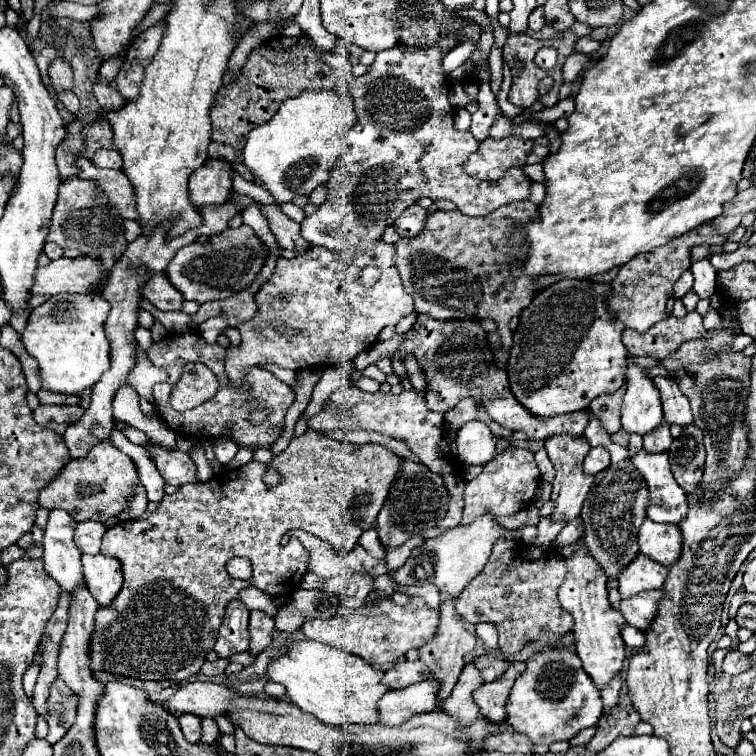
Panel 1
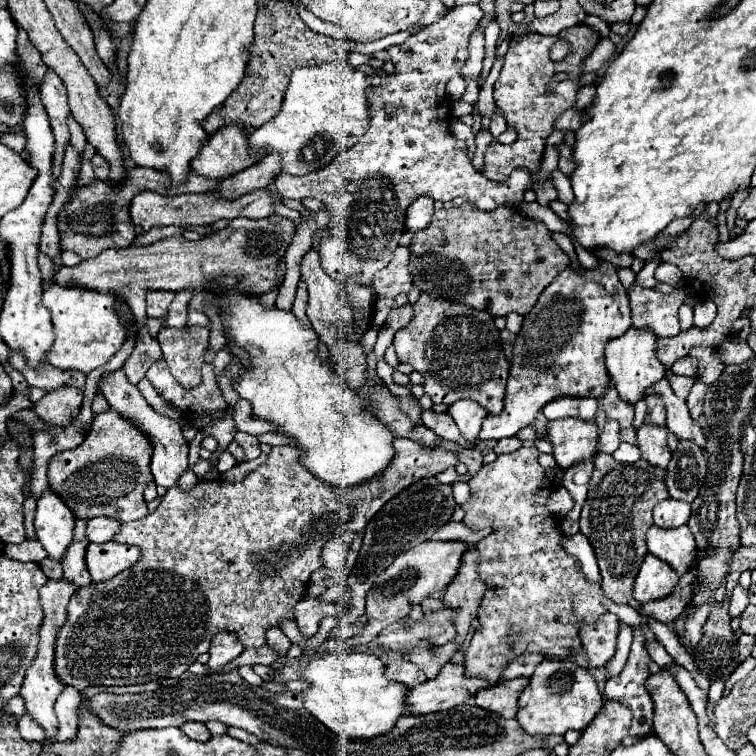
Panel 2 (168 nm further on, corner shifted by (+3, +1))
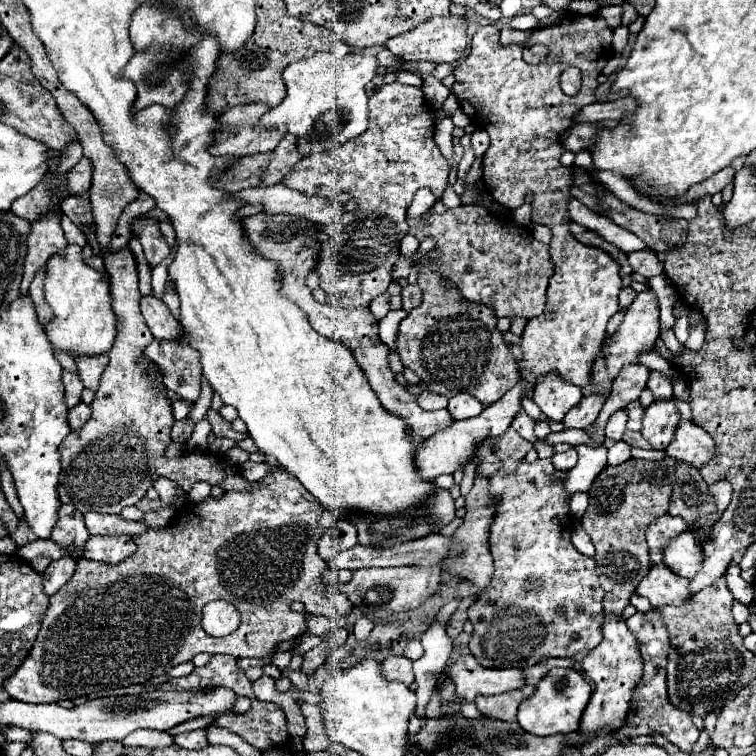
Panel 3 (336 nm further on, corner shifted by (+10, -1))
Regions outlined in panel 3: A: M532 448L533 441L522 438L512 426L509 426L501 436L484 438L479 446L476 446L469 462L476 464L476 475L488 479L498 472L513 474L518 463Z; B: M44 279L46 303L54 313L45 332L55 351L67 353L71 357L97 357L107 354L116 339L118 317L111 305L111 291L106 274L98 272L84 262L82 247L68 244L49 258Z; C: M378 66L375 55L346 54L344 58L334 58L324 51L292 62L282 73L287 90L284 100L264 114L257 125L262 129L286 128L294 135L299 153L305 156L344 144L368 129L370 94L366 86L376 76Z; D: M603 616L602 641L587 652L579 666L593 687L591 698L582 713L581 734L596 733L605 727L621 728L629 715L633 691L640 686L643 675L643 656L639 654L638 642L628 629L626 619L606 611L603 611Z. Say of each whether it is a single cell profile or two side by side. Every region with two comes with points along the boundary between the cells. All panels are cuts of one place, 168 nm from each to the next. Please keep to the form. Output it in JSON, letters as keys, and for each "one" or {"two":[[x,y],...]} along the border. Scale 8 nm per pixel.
{"A":"one","B":"one","C":"one","D":"one"}

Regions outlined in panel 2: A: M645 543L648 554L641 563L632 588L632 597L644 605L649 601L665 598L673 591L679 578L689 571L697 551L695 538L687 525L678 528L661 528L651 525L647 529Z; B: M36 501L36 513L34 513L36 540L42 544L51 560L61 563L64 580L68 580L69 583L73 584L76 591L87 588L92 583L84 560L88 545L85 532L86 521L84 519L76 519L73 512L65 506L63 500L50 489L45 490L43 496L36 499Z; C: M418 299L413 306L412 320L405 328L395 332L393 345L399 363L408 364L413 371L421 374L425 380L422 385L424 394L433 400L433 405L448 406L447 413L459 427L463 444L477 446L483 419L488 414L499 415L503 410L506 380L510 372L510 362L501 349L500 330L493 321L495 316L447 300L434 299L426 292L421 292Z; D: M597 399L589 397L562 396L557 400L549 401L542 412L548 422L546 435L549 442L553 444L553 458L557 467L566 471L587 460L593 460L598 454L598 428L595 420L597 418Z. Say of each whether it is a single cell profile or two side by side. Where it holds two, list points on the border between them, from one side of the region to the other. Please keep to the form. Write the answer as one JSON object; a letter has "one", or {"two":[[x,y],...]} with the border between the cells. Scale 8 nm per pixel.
{"A":{"two":[[648,554],[656,555],[665,561],[680,576]]},"B":{"two":[[76,519],[72,540],[66,548],[61,562]]},"C":{"two":[[448,407],[461,398],[467,398],[476,401],[488,413]]},"D":{"two":[[548,421],[550,419],[576,417],[594,423]]}}

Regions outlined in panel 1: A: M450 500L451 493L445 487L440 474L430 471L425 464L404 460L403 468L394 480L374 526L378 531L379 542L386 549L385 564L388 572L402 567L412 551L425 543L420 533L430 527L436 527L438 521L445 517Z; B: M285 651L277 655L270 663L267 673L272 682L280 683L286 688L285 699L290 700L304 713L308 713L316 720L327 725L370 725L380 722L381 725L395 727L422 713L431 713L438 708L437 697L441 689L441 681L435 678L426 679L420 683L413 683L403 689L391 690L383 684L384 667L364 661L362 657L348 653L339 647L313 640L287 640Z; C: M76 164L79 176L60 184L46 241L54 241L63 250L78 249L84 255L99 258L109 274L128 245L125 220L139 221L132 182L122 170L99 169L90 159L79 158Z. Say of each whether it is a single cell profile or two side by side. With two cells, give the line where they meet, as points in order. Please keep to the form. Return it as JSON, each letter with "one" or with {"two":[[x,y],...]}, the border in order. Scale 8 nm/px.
{"A":{"two":[[420,536],[411,537],[397,547],[386,550]]},"B":{"two":[[391,690],[378,701],[380,721]]},"C":{"two":[[77,177],[92,179],[97,185],[98,190],[124,220]]}}

